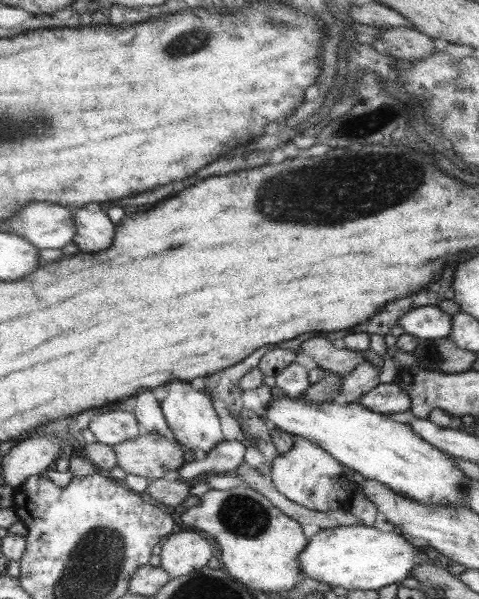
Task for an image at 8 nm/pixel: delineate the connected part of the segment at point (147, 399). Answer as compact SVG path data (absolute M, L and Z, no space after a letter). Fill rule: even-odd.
M152 389L142 390L142 392L136 395L133 412L136 420L138 420L138 424L143 427L144 432L148 434L156 432L158 435L172 440L172 432L166 425L159 403L156 402L156 398L153 396Z

